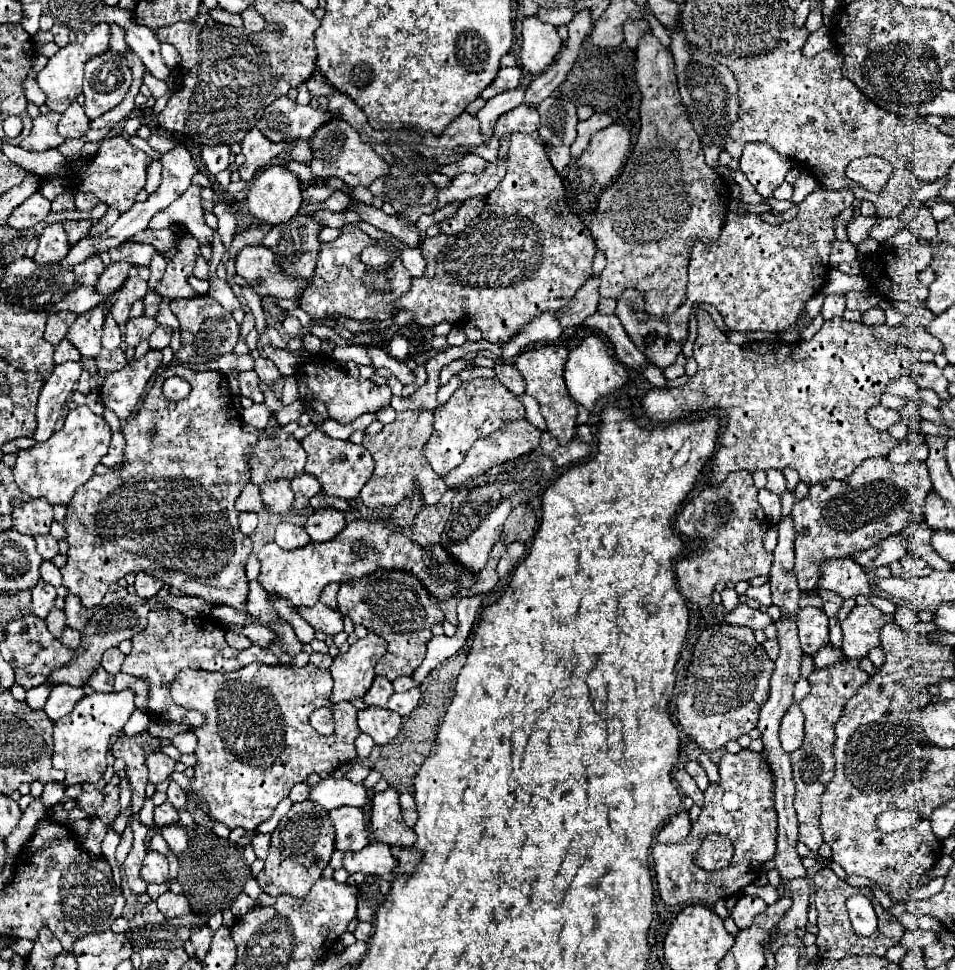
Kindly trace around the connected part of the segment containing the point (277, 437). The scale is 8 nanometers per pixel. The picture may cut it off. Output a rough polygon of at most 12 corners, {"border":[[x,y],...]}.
{"border":[[278,425],[244,453],[262,485],[304,473],[302,443]]}

